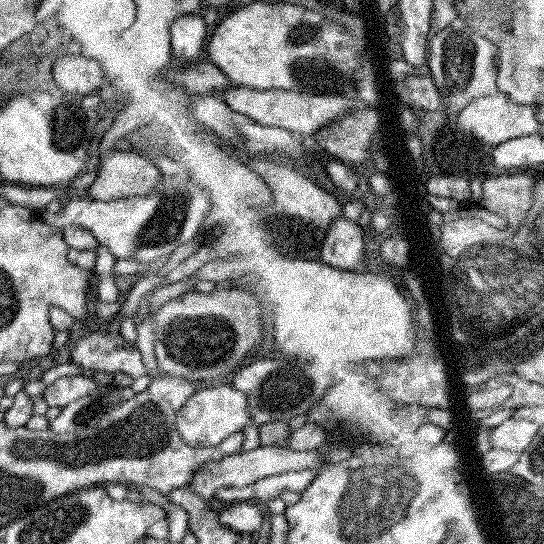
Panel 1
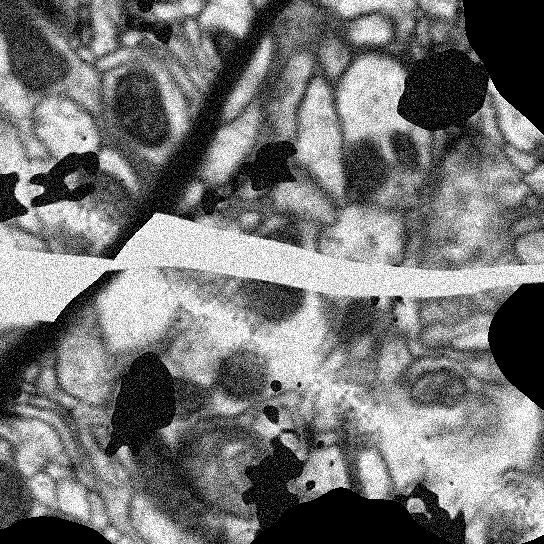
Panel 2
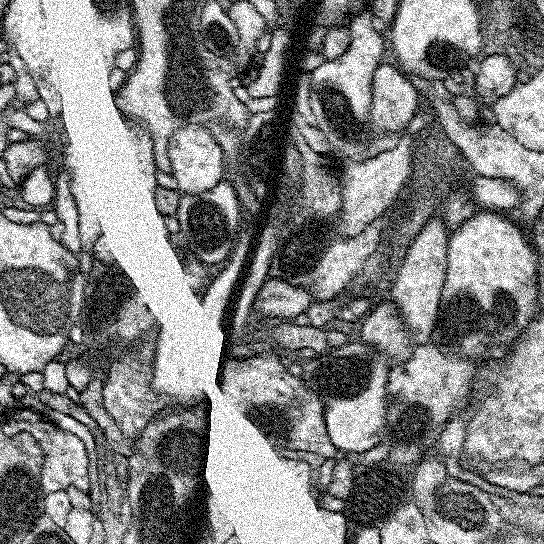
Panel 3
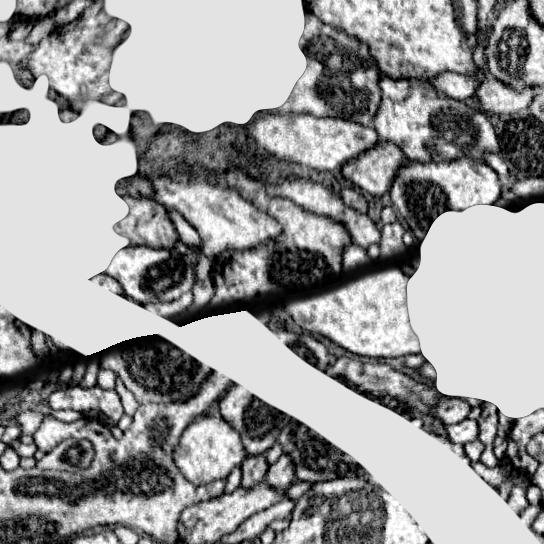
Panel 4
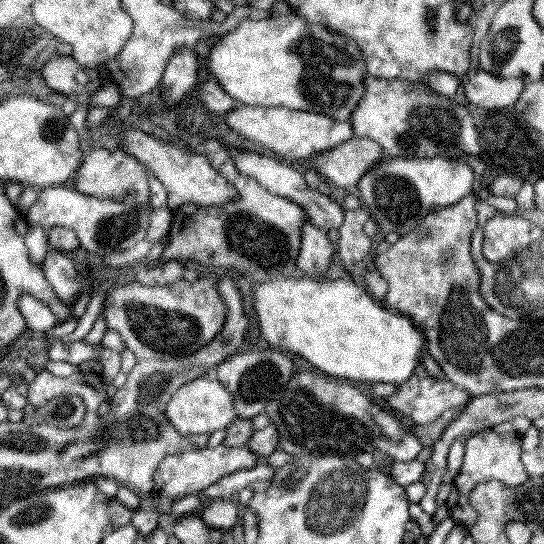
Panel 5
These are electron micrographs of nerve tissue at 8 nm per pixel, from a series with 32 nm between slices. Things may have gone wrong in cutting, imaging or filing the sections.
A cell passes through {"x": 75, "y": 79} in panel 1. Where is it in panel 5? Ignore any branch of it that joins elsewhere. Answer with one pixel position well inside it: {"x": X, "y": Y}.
{"x": 60, "y": 73}

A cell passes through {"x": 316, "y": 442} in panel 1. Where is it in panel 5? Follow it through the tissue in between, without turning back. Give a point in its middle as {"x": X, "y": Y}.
{"x": 265, "y": 442}

